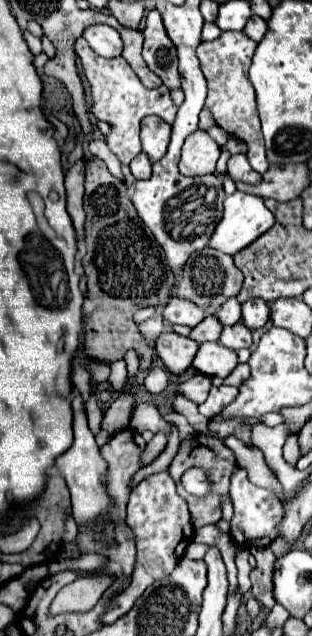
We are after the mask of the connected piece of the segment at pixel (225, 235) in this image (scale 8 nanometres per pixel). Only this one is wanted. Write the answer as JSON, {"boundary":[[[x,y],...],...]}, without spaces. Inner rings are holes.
{"boundary":[[[234,192],[232,196],[228,196],[224,200],[224,212],[222,212],[222,220],[218,222],[208,246],[214,250],[220,250],[228,256],[234,256],[236,252],[240,252],[242,248],[246,248],[248,244],[252,244],[258,236],[262,236],[270,226],[274,224],[274,216],[272,212],[264,206],[264,200],[252,194],[244,194],[244,192]]]}

